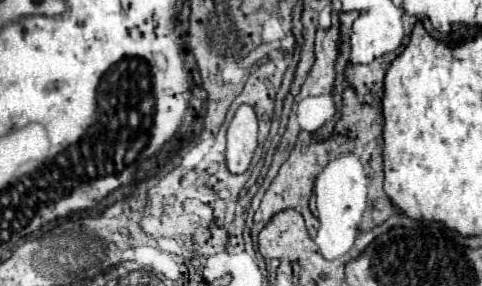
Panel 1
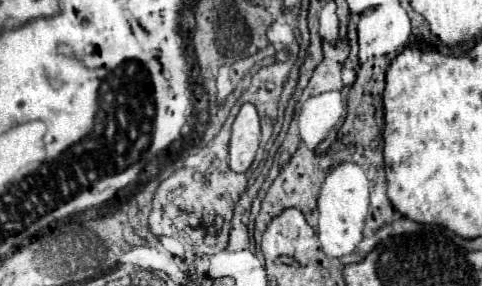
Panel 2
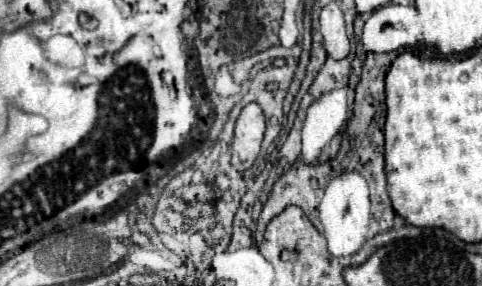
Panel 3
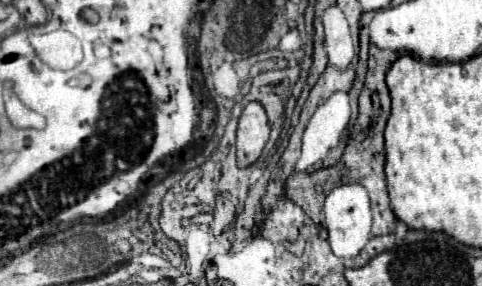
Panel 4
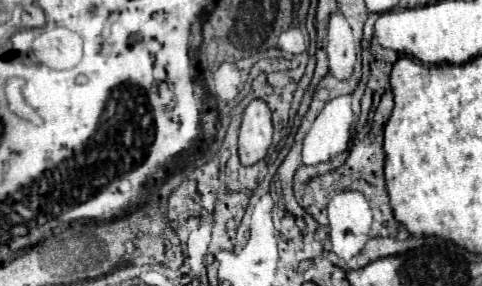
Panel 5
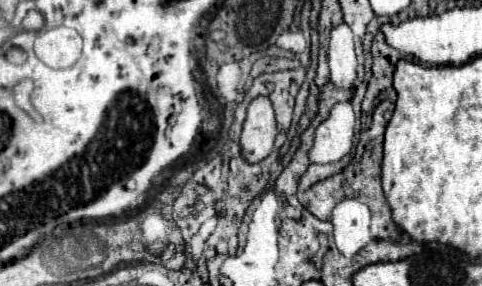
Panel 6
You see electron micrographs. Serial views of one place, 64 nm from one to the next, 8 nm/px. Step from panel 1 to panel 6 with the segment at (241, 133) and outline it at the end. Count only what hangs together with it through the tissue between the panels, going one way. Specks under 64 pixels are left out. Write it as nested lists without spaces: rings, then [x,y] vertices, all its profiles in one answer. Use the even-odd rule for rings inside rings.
[[[258,96],[256,100],[250,102],[242,126],[240,150],[244,160],[250,164],[264,160],[272,152],[276,134],[278,130],[276,130],[272,102],[266,96]]]

